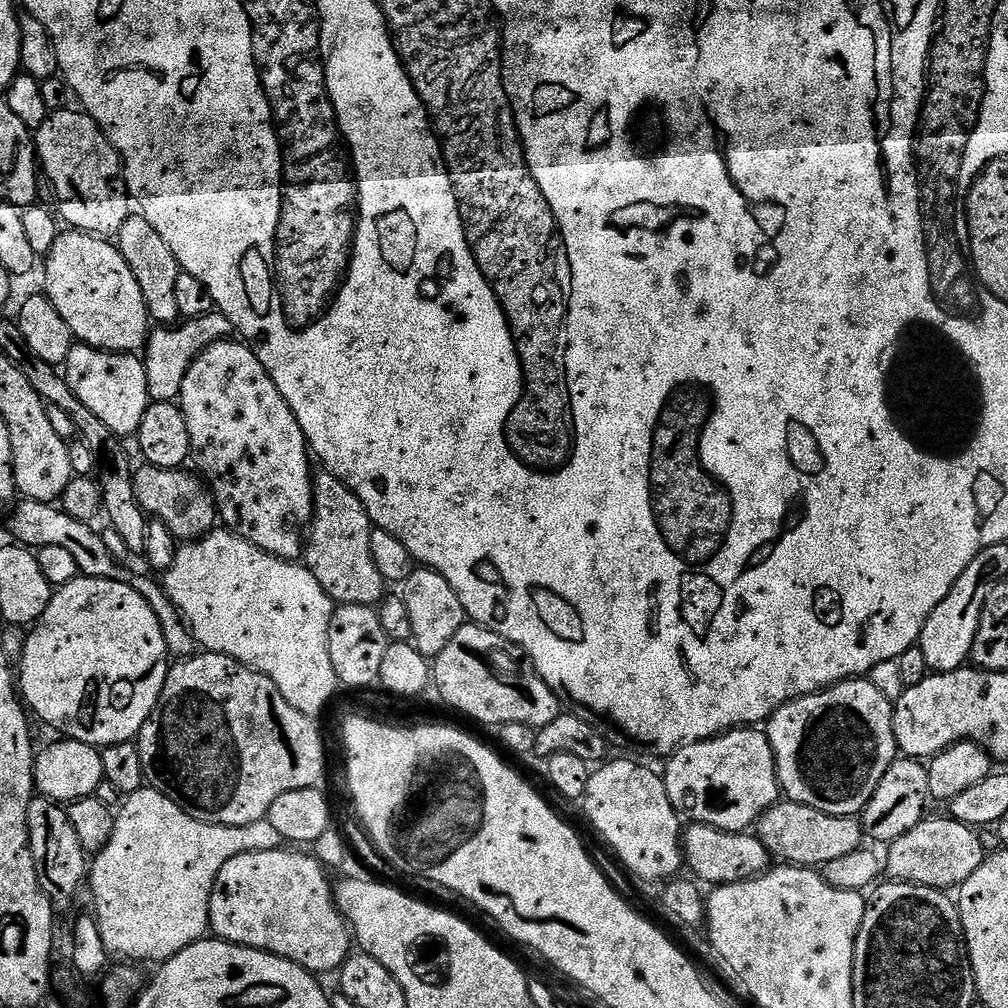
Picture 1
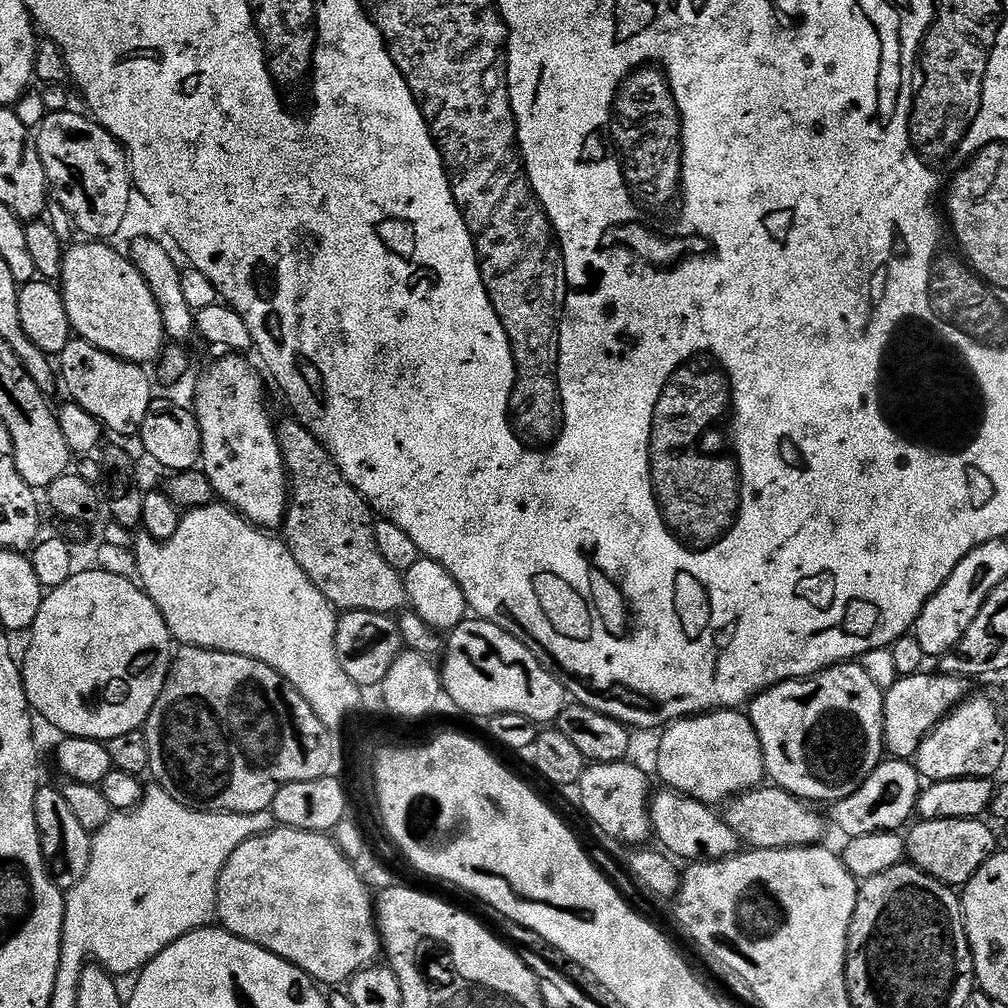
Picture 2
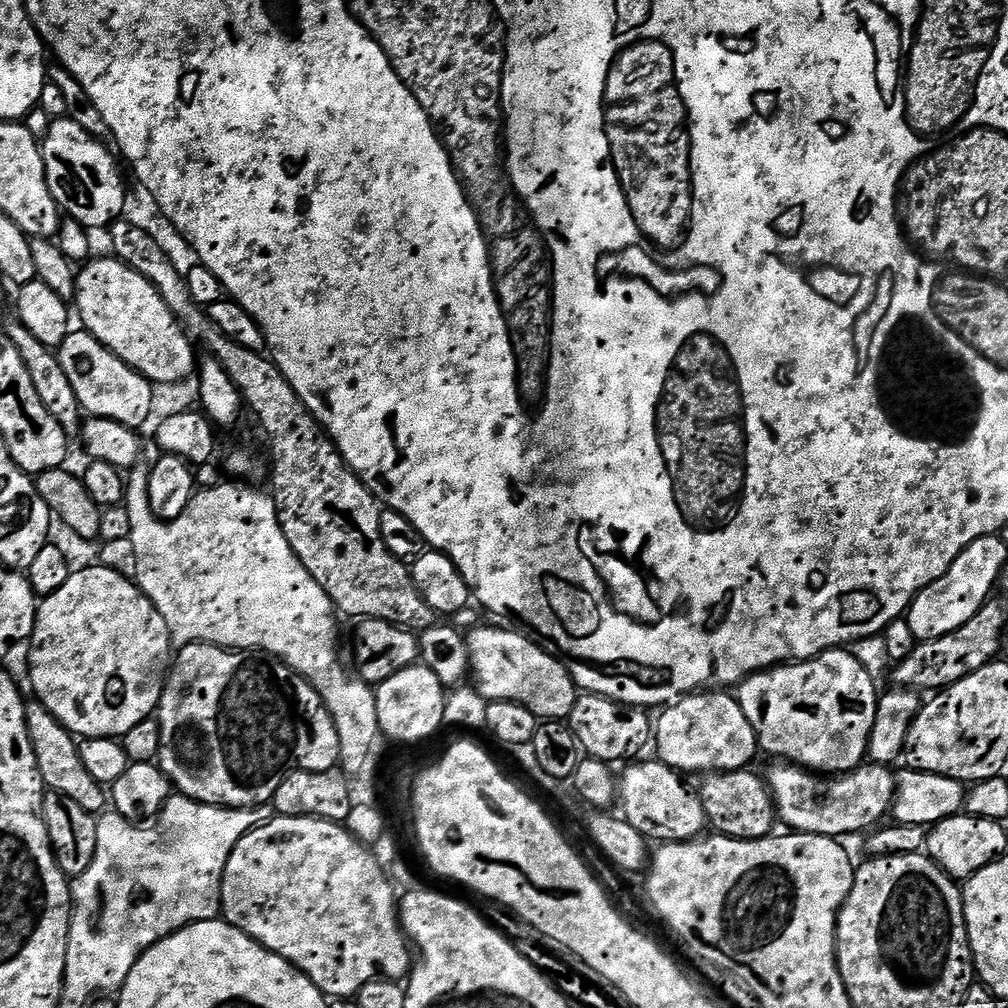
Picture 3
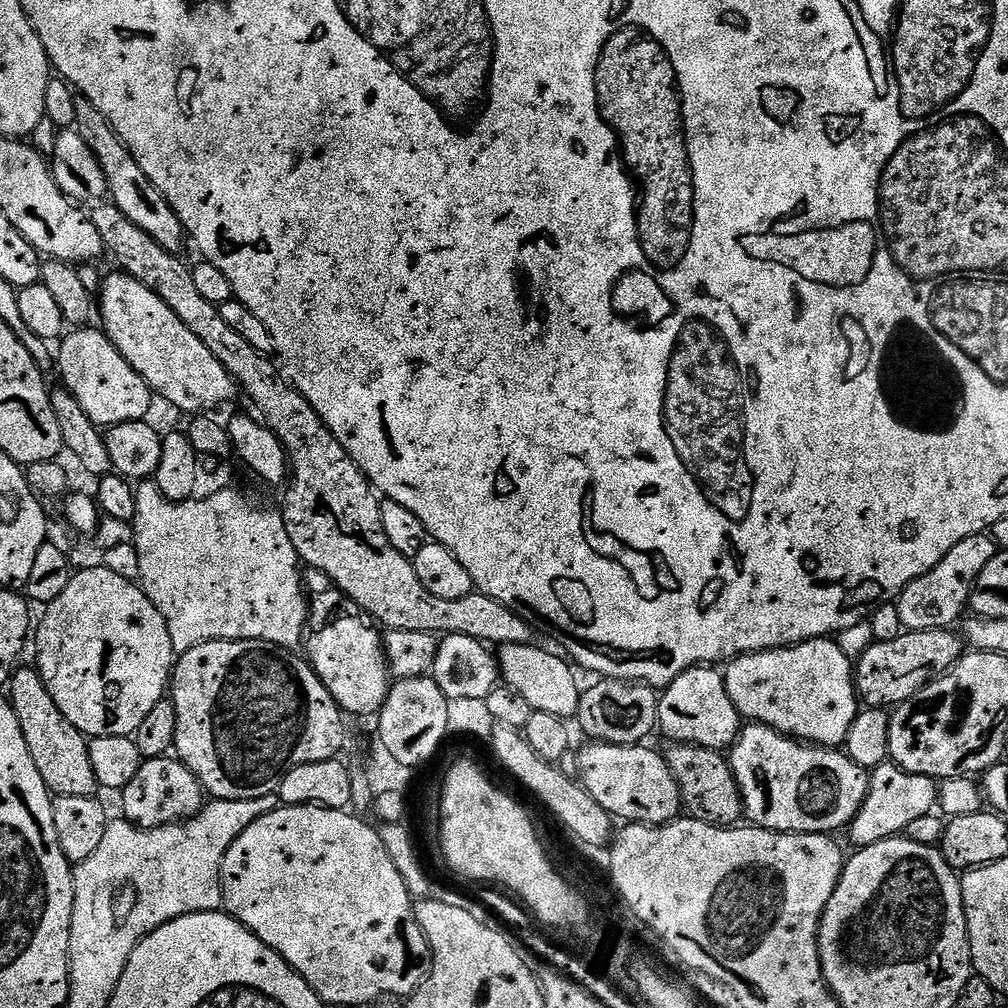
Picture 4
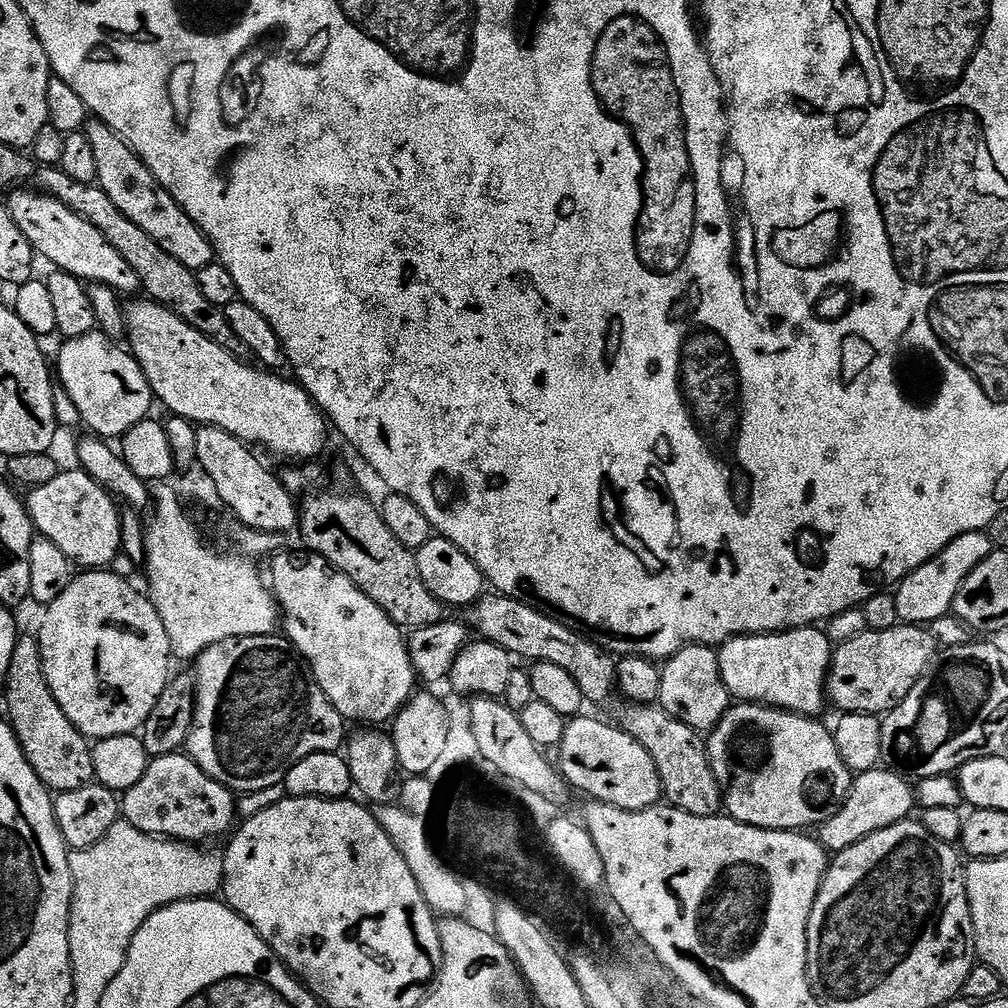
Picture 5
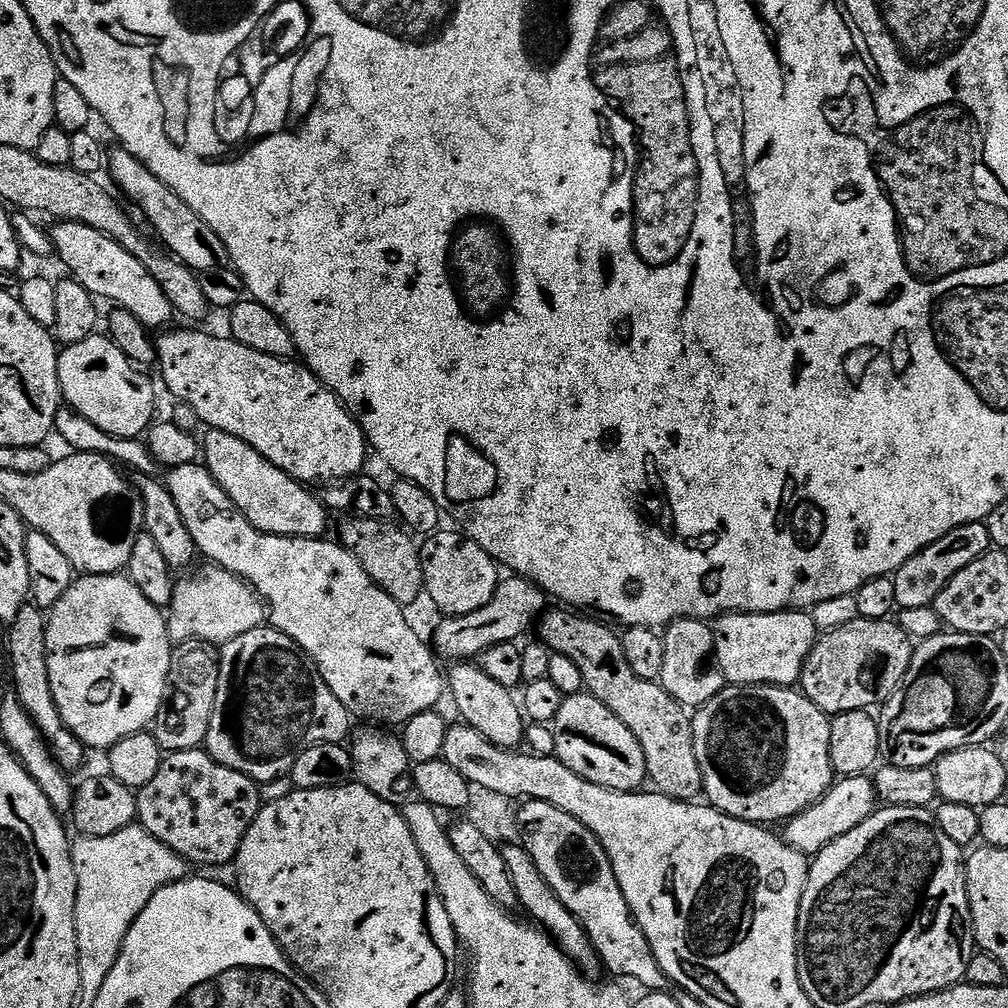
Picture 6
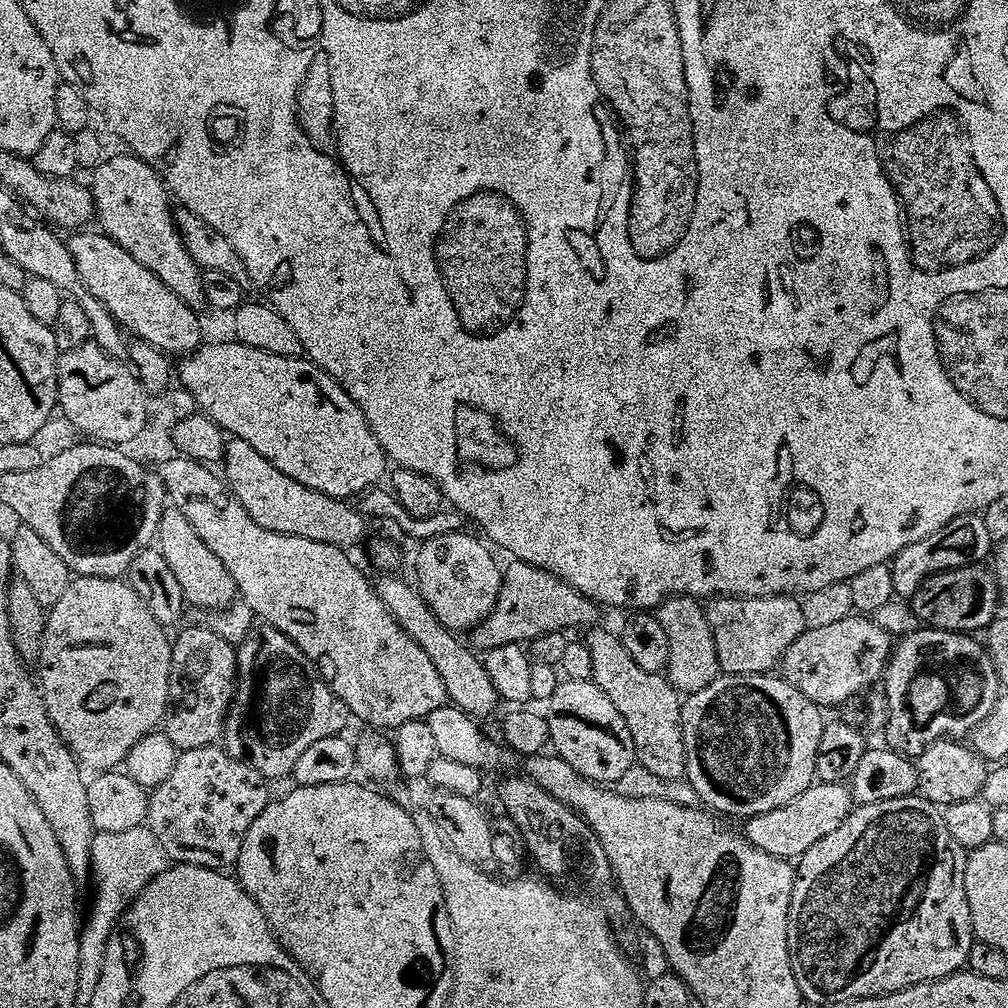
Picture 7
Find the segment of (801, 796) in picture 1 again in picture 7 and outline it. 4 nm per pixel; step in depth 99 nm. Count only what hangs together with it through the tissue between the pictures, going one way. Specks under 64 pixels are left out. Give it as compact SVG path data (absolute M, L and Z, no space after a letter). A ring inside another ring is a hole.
M760 596L757 600L716 598L709 604L712 605L707 605L706 611L718 650L720 670L729 676L762 676L779 669L790 646L794 646L794 642L798 642L798 638L806 631L803 607L795 599L786 596Z

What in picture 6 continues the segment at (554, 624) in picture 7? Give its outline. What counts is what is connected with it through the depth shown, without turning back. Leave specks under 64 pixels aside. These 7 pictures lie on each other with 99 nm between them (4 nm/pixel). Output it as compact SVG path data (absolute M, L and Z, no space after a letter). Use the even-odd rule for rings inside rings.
M508 576L497 584L495 598L472 614L441 619L436 633L430 639L435 655L441 661L465 663L477 659L487 649L518 640L534 621L545 611L547 595L532 581L524 577ZM444 659L444 660L443 660Z

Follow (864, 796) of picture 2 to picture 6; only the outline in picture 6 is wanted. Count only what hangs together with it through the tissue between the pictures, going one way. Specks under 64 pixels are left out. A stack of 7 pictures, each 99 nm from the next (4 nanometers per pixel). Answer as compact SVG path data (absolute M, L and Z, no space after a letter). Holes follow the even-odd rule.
M726 686L710 702L695 709L691 721L694 758L704 783L703 795L711 807L728 816L751 824L776 826L772 824L787 822L799 812L813 808L834 783L830 762L832 721L814 702L791 687L756 686L745 690Z

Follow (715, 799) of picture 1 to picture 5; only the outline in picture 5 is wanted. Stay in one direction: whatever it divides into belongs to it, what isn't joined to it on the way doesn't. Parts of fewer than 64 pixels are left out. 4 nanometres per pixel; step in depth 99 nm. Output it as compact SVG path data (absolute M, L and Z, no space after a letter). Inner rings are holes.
M689 644L669 658L662 668L662 690L658 704L678 718L678 722L686 722L686 726L695 728L701 734L711 733L730 707L728 687L720 673L717 649L706 644Z

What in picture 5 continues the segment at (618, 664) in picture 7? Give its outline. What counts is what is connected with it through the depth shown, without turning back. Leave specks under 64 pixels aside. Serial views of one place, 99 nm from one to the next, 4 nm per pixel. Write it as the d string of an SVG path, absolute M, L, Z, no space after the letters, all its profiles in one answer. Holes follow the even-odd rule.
M485 594L475 604L463 609L462 620L479 639L502 646L519 659L521 656L527 662L562 666L562 670L566 670L566 674L578 682L578 690L582 690L589 705L606 703L612 692L614 696L617 661L607 651L604 653L598 645L591 644L586 637L571 632L567 628L569 625L555 615L520 598ZM642 704L624 706L618 724L643 746L650 758L654 758L664 796L671 807L681 808L686 814L721 815L724 794L718 786L718 778L714 778L714 770L708 761L708 746L701 733L686 726L686 722L678 722L678 718L671 716L664 708Z

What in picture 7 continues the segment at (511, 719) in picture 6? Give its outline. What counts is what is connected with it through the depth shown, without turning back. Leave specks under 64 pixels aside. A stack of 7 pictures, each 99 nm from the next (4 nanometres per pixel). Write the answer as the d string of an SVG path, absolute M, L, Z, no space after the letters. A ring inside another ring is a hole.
M388 574L381 579L384 580L381 584L375 585L380 601L400 625L401 632L423 650L426 658L430 658L430 662L434 662L434 670L438 670L438 678L442 678L446 686L449 701L461 712L465 712L477 721L484 722L487 716L495 714L496 707L501 707L502 701L500 695L494 690L494 684L490 682L490 674L486 674L481 657L473 654L467 647L464 649L456 641L459 639L449 632L439 618L428 609L423 596L411 583L408 585L406 581L397 578L397 575Z

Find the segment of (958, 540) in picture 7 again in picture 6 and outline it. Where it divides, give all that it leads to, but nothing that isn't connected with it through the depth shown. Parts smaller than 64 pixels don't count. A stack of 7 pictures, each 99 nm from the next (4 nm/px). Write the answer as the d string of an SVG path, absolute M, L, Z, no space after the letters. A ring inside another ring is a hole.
M983 522L958 526L954 530L950 530L950 534L938 538L938 542L926 546L926 550L922 550L918 554L914 554L914 558L910 558L910 562L903 564L894 573L892 581L894 582L894 598L897 609L918 610L933 607L938 594L942 594L942 590L950 582L950 578L954 578L954 574L958 574L958 570L970 566L970 562L974 562L980 556L985 556L991 548L990 534Z

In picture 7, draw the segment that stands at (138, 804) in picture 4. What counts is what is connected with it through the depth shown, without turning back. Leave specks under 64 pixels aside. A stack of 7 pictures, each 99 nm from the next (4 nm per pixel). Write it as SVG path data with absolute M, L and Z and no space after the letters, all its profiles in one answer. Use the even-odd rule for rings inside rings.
M223 747L199 748L177 755L174 770L162 786L151 789L148 798L148 823L159 851L176 864L189 864L213 870L232 870L239 865L242 846L250 826L268 809L270 784L252 765L235 760Z

